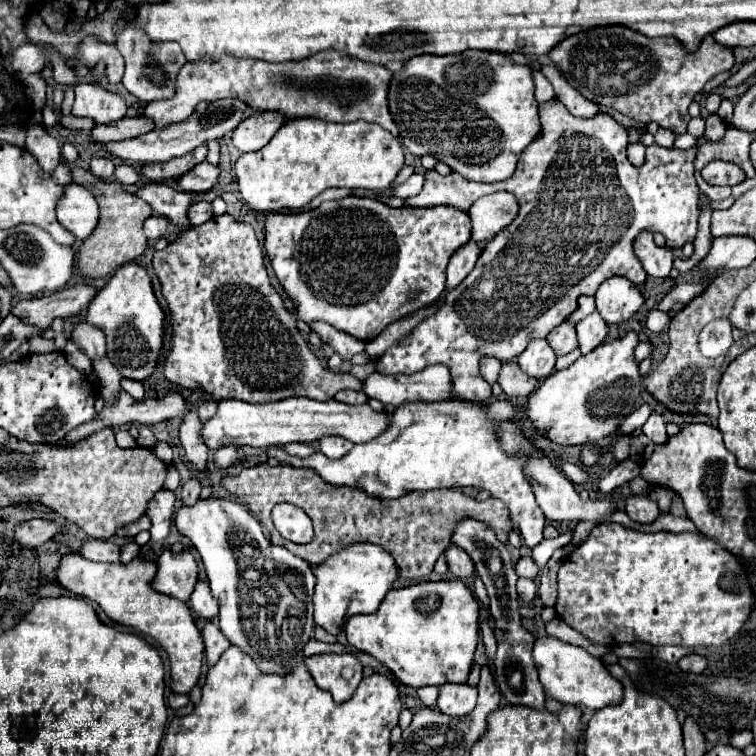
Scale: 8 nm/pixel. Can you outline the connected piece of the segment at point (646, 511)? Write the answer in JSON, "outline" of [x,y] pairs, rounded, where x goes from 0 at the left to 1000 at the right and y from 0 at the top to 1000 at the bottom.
{"outline":[[[831,657],[828,679],[841,692],[862,692],[873,681],[870,668],[865,663],[860,663],[857,657]]]}

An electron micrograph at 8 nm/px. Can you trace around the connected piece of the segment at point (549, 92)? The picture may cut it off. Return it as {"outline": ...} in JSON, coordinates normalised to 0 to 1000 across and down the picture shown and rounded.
{"outline":[[[701,89],[701,91],[704,91],[706,110],[709,110],[709,131],[712,131],[712,136],[728,134],[728,131],[733,128],[733,118],[730,118],[728,107],[725,107],[725,104],[712,94],[712,91],[706,91],[706,89]]]}

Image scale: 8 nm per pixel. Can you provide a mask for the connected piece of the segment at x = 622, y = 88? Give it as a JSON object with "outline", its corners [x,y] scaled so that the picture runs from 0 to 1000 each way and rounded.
{"outline":[[[825,33],[770,41],[738,57],[725,73],[775,131],[812,142],[849,163],[868,160],[873,168],[897,179],[907,176],[913,160],[910,139],[918,126],[971,86],[971,67],[952,60],[942,46],[934,46],[921,67],[910,67],[892,49],[854,49]]]}

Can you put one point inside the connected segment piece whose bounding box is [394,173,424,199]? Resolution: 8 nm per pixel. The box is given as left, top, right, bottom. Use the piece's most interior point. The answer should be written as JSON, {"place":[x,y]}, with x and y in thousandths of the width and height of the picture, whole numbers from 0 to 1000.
{"place":[548,243]}

